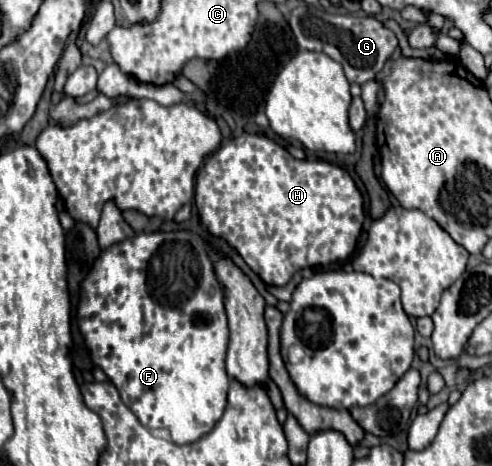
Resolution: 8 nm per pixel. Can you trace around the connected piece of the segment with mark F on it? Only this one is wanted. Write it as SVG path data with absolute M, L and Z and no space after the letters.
M175 231L175 233L137 233L133 239L125 239L123 243L117 243L103 251L99 259L95 261L91 273L81 283L81 295L77 305L77 323L85 337L85 343L91 351L91 357L97 367L105 371L105 375L111 379L111 383L117 387L123 403L137 415L143 427L147 429L159 429L167 427L171 431L171 437L177 445L193 443L201 435L209 433L215 423L221 419L225 405L227 405L227 389L229 389L229 377L225 373L225 355L227 355L227 343L229 343L229 329L227 329L227 315L223 305L223 289L213 273L213 263L205 251L205 245L199 241L197 235L189 231Z

